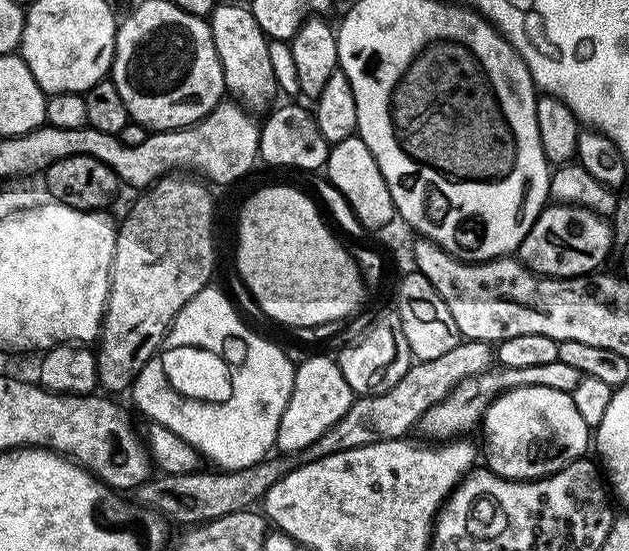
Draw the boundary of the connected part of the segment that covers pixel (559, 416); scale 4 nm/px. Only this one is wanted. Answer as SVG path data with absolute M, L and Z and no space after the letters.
M528 385L501 393L485 409L484 429L483 461L489 464L486 465L488 472L497 477L506 477L508 481L535 481L538 477L549 477L558 473L564 465L584 458L585 448L591 445L591 427L583 423L579 410L575 408L572 393L555 391L555 387Z

